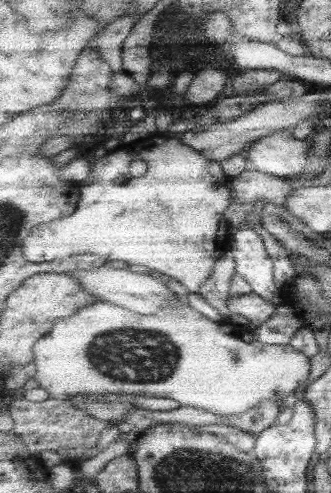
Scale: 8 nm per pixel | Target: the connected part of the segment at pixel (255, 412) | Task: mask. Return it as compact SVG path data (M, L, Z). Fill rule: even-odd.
M267 400L263 402L261 406L257 408L251 408L247 410L245 414L237 414L237 416L219 416L219 414L213 414L213 412L207 412L207 410L201 410L201 408L189 408L189 406L179 406L179 410L171 410L171 414L167 412L151 412L151 410L139 410L139 408L133 408L131 416L127 418L127 422L131 424L131 428L137 428L141 434L157 424L163 424L163 422L171 422L171 424L181 424L181 426L191 426L191 428L209 428L209 426L215 426L215 424L227 424L227 426L233 426L233 428L239 428L247 434L251 434L253 438L259 438L261 432L265 432L267 428L275 426L277 424L277 416L283 412L283 406L279 406L275 400Z

